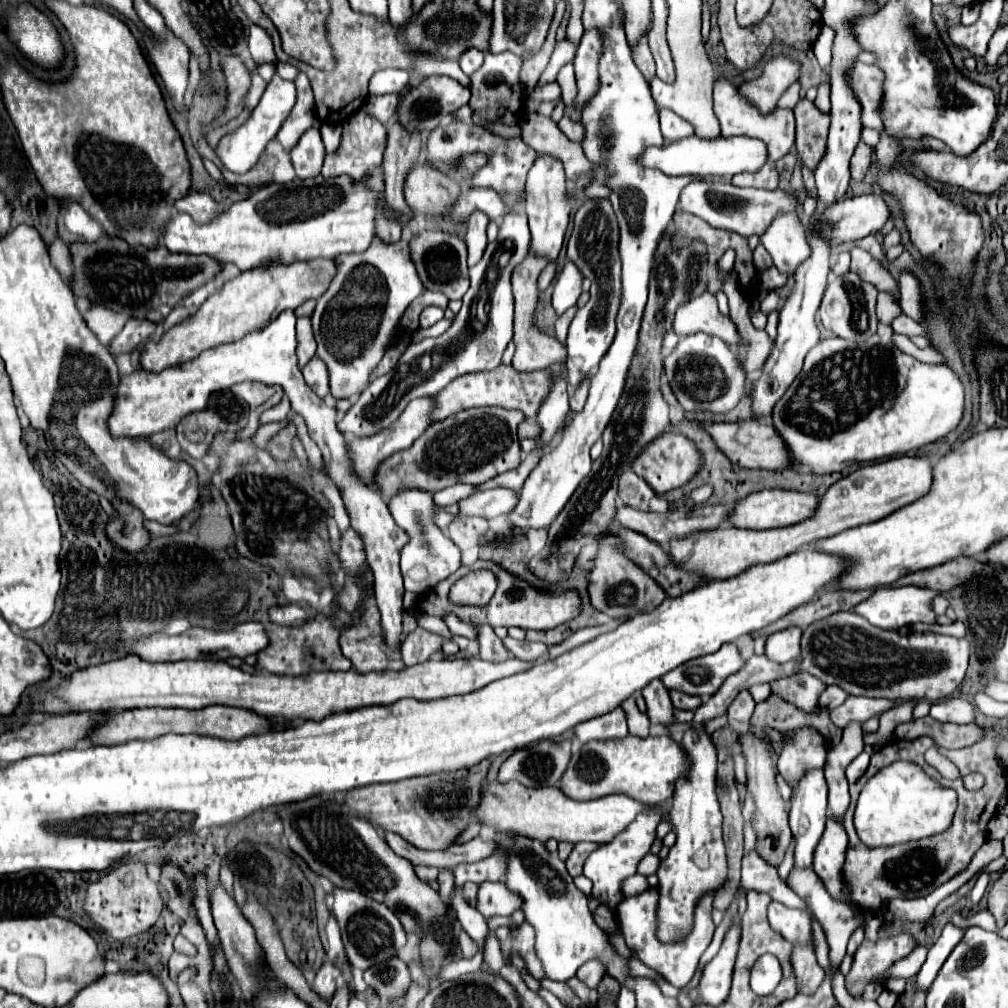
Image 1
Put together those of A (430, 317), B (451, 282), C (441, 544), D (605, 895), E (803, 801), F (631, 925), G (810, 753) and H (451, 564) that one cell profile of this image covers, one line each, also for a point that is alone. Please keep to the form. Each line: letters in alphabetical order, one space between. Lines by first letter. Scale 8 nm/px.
A
B
C H
D
E
F
G

